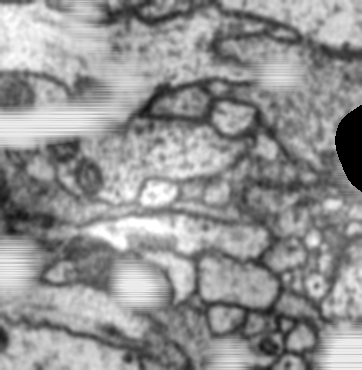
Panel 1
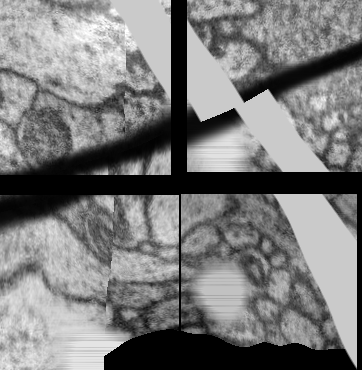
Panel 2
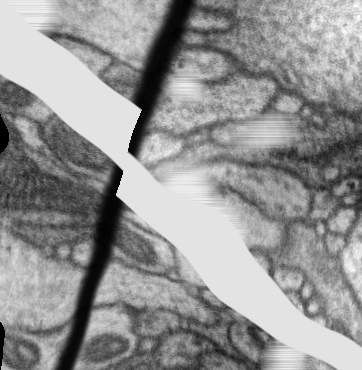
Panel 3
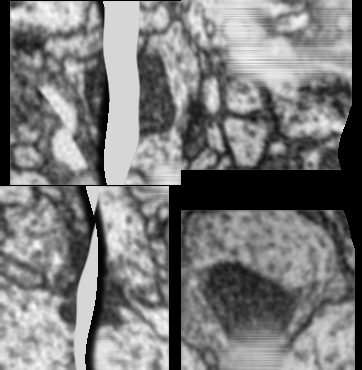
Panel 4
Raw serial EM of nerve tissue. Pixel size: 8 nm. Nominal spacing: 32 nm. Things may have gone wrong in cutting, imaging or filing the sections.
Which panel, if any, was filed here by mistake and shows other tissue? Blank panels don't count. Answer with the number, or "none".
4

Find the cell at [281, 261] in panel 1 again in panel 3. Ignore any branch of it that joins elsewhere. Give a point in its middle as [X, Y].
[325, 206]

